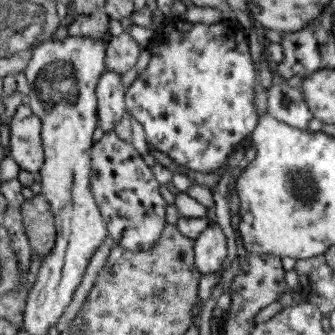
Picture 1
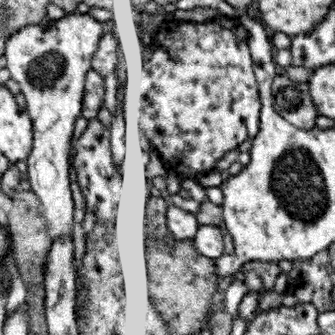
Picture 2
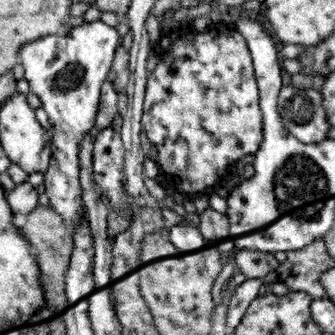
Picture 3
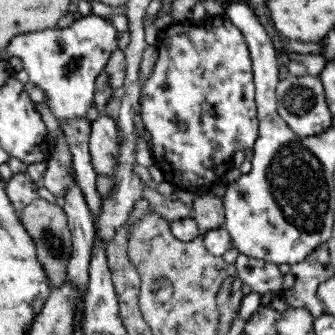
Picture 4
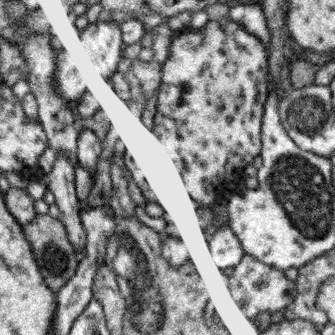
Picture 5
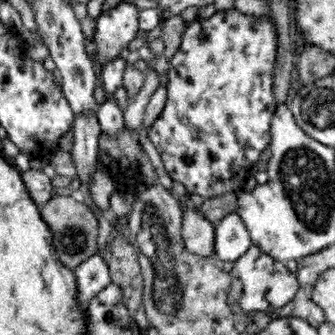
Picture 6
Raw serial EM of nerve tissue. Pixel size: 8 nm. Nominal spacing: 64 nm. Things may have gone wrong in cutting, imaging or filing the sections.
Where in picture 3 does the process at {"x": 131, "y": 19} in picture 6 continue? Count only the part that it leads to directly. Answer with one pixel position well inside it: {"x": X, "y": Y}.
{"x": 68, "y": 72}

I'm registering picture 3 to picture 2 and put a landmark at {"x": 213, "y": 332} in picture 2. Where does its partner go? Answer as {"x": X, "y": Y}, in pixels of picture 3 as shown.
{"x": 208, "y": 330}

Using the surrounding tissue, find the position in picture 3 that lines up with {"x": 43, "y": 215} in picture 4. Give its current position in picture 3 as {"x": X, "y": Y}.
{"x": 46, "y": 223}

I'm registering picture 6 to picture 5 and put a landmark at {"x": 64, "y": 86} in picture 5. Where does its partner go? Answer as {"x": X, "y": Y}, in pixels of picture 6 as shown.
{"x": 90, "y": 64}

